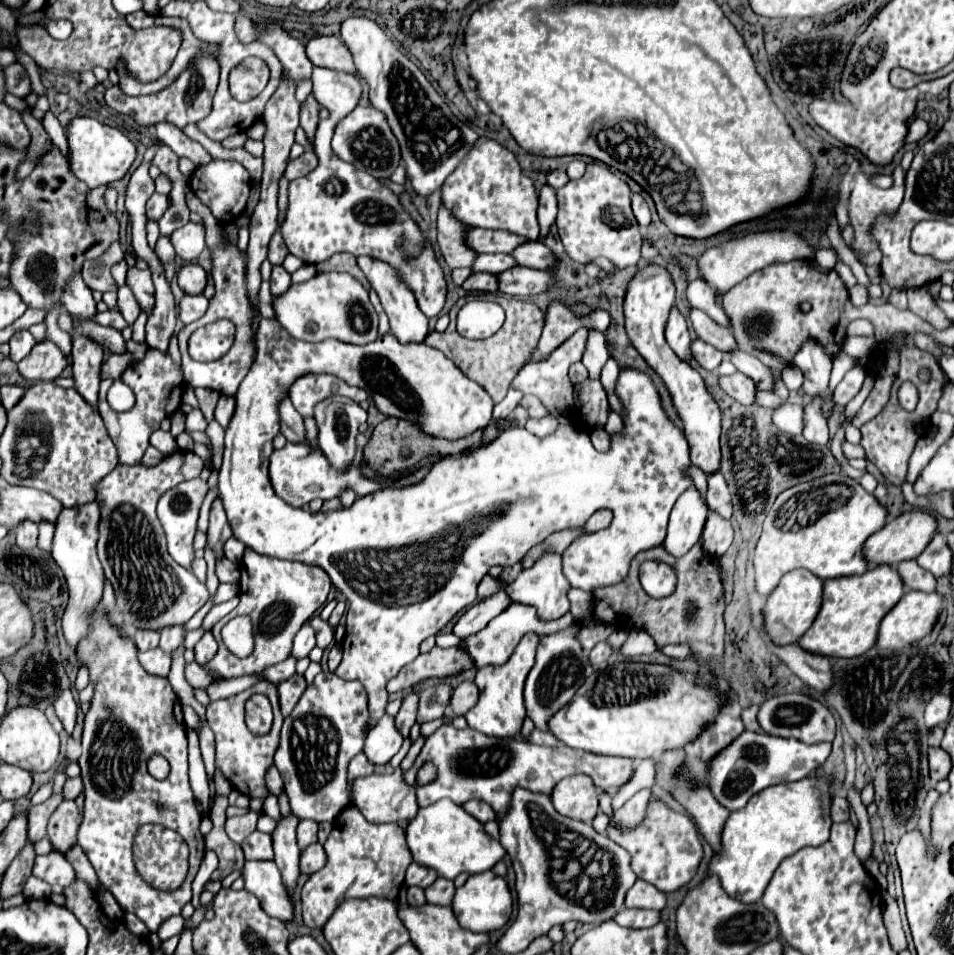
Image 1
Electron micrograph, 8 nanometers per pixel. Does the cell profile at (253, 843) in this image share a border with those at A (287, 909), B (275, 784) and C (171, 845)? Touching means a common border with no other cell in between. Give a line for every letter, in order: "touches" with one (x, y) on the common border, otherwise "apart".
A: touches (259, 859)
B: apart
C: apart

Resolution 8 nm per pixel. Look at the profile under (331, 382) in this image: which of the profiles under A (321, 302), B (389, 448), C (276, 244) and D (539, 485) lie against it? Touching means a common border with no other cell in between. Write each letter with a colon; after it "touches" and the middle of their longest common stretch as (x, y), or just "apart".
A: apart
B: apart
C: apart
D: touches (332, 374)

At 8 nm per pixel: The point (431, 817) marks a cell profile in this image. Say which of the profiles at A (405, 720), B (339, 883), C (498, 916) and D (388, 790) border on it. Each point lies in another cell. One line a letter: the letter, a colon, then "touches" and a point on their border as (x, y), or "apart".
A: apart
B: touches (407, 846)
C: touches (480, 872)
D: touches (414, 815)

